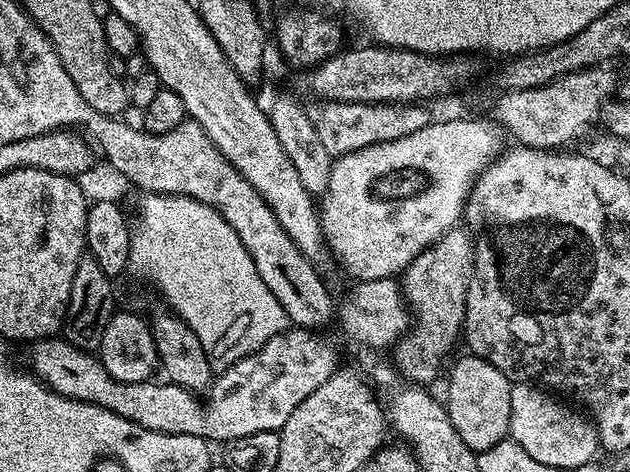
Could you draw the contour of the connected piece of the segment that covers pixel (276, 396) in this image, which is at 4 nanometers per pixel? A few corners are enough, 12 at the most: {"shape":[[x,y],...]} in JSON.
{"shape":[[285,329],[224,366],[202,403],[117,381],[62,337],[30,347],[58,395],[220,445],[279,432],[337,370],[323,333]]}

